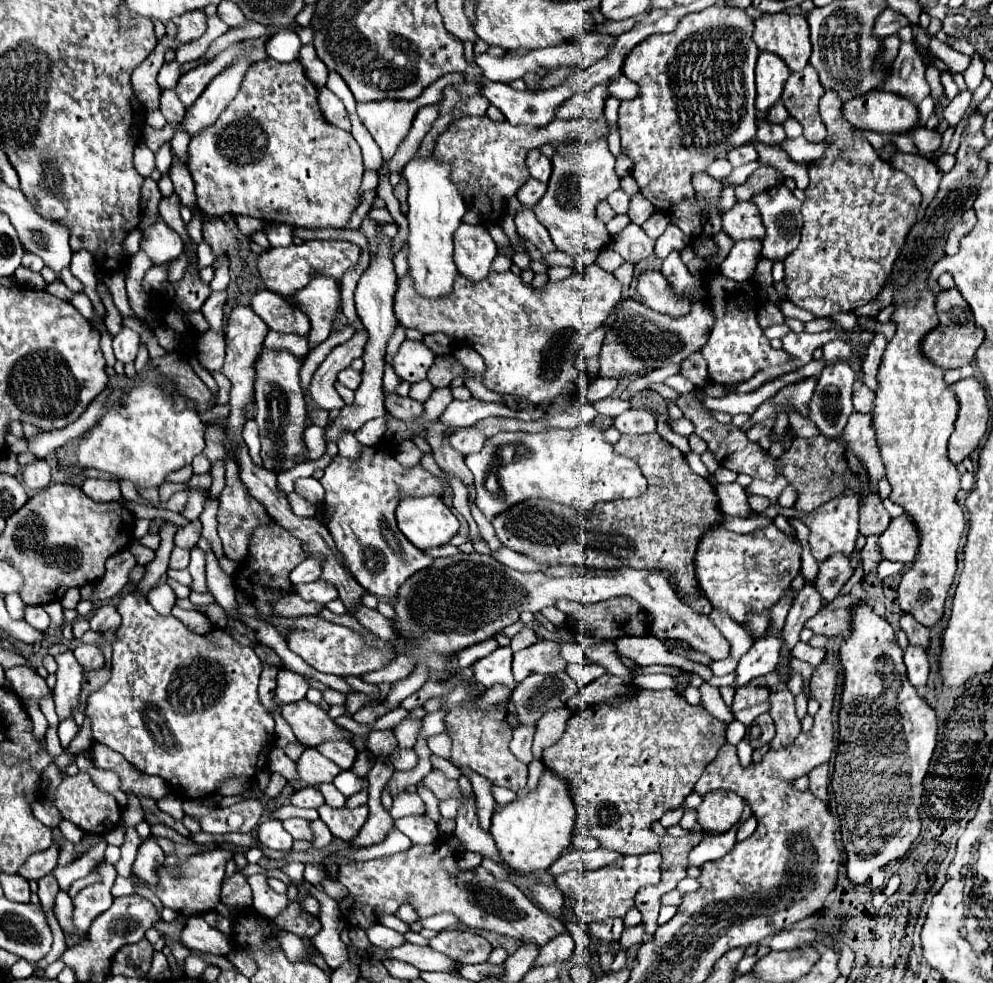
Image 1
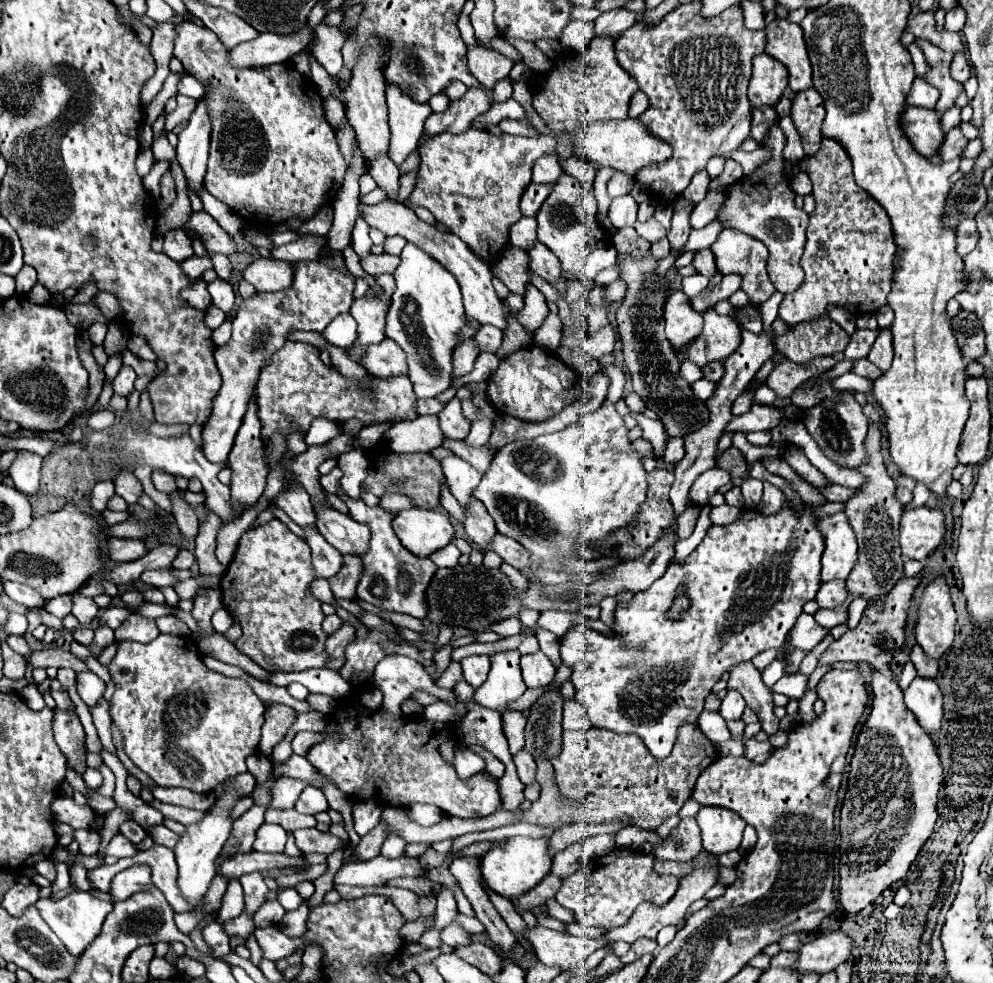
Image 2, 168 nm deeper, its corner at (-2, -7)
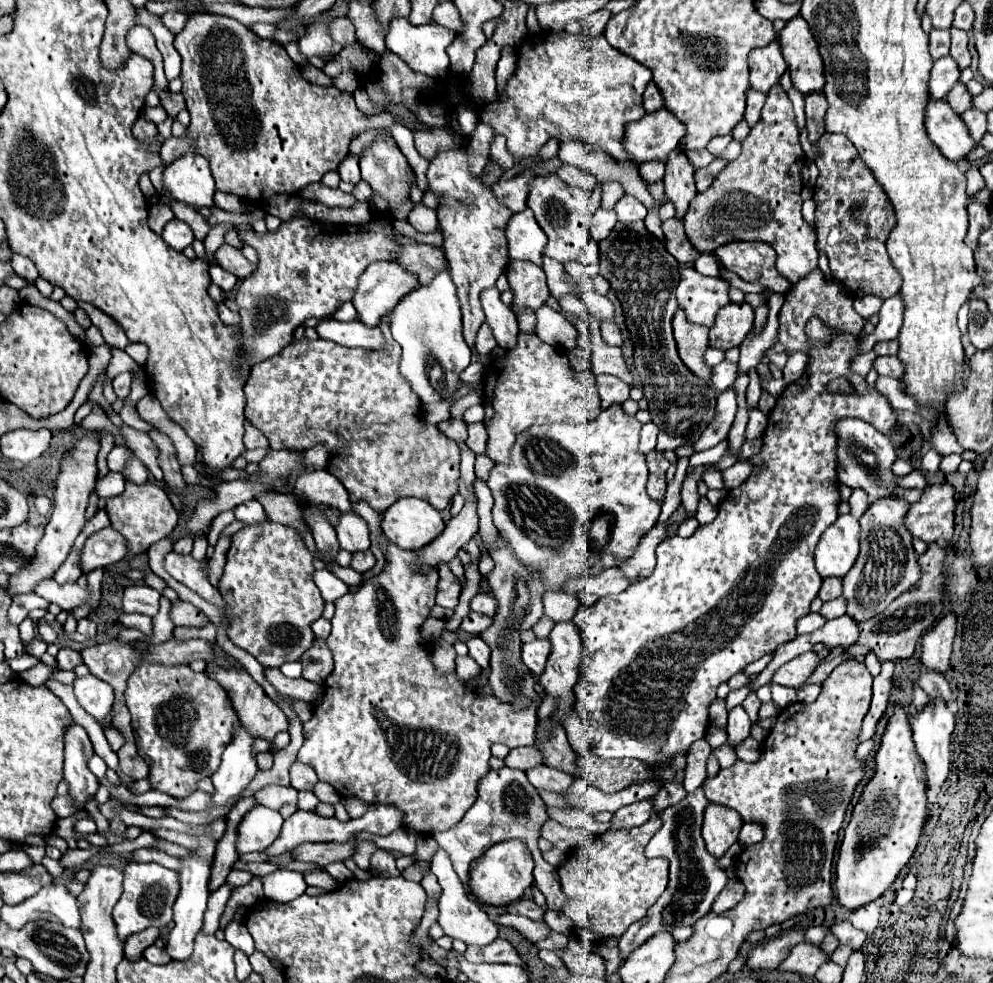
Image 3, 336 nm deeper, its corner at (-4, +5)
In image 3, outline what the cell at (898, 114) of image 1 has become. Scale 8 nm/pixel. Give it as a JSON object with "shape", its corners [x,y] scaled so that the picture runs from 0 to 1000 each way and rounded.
{"shape":[[[936,103],[932,129],[938,143],[956,164],[968,164],[984,150],[970,121],[952,103]]]}

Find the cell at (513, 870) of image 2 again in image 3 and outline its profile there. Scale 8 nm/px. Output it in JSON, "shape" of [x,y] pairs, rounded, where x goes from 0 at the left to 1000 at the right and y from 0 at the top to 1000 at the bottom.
{"shape":[[[521,854],[496,860],[490,868],[486,868],[474,880],[472,906],[486,921],[511,923],[513,919],[525,915],[529,904],[535,902],[535,898],[537,898],[537,872],[531,864],[531,860]]]}

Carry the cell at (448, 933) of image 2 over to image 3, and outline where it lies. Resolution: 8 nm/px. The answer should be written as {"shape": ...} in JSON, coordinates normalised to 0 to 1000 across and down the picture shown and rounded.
{"shape":[[[442,864],[440,870],[436,872],[434,888],[440,890],[442,900],[444,900],[444,904],[446,904],[446,908],[444,908],[444,913],[442,913],[442,935],[440,935],[440,939],[444,941],[446,949],[452,951],[452,953],[456,953],[456,955],[466,957],[468,961],[480,961],[480,963],[488,963],[488,961],[492,961],[494,957],[498,957],[498,955],[501,955],[501,941],[490,933],[490,929],[488,929],[478,917],[474,917],[474,915],[468,910],[466,898],[462,896],[460,888],[456,886],[454,876],[452,876],[450,868],[446,868],[446,864]]]}

